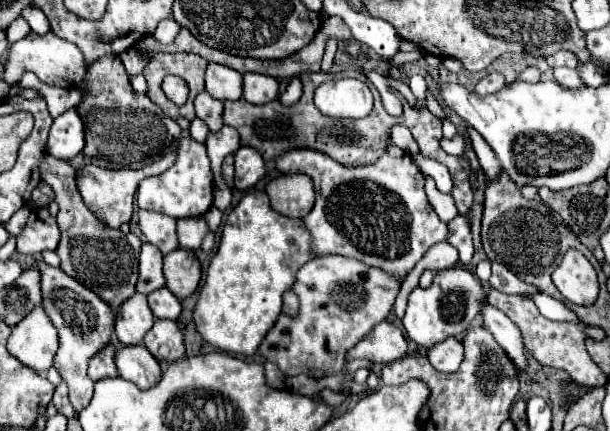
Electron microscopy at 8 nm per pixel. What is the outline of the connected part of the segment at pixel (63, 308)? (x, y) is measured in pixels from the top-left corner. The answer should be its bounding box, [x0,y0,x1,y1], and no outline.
[38,263,116,411]

